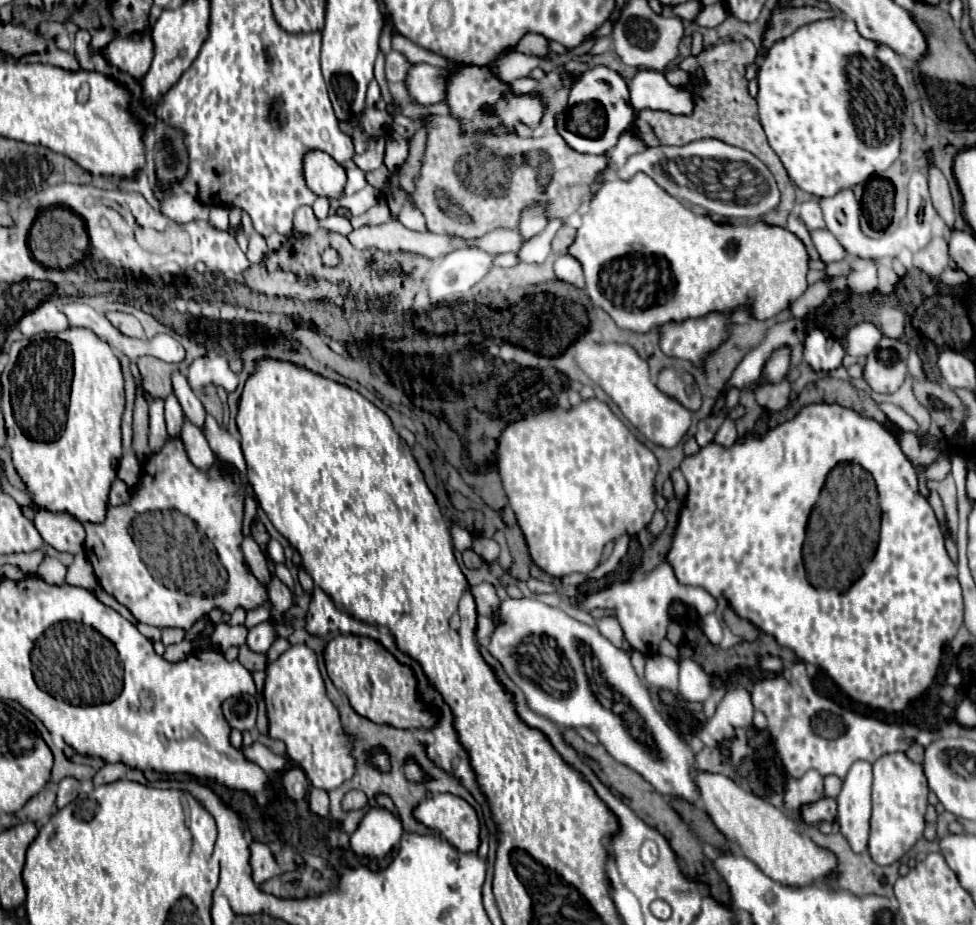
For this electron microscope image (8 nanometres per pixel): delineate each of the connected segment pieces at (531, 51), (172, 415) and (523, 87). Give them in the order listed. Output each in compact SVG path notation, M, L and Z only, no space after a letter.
M526 33L512 49L506 49L504 55L512 53L512 51L520 51L520 53L526 53L526 55L536 55L536 57L546 57L548 41L546 41L546 37L542 37L538 33Z
M174 395L166 397L166 425L168 425L168 435L170 437L180 437L182 435L182 423L184 423L184 411L180 409L180 403L176 401Z
M525 77L516 79L512 83L512 86L516 95L523 95L533 90L537 84L538 81L536 81L535 79Z

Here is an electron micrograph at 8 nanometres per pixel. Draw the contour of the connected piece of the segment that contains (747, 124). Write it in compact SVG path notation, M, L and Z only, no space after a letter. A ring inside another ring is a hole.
M750 39L744 41L720 41L718 45L710 49L702 49L698 55L688 55L680 61L678 69L686 71L690 75L690 85L686 87L692 93L692 99L696 101L696 109L684 117L676 117L672 113L664 111L654 111L654 109L642 109L636 113L636 135L646 143L646 147L658 147L658 145L686 145L696 139L704 137L716 137L722 139L730 145L742 147L756 155L768 169L774 173L780 193L782 193L782 203L776 211L770 211L762 219L770 225L786 225L788 213L794 209L794 183L790 181L784 165L780 163L778 155L770 149L766 135L762 131L762 125L758 121L758 109L756 101L748 93L748 81L744 77L746 65L756 61L756 47Z

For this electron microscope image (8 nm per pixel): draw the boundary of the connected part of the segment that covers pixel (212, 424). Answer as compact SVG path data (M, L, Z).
M206 417L206 423L204 423L204 429L202 433L206 435L210 447L222 455L226 461L230 461L232 465L241 473L247 472L246 462L242 451L240 451L240 443L238 439L234 439L226 429L222 429L214 417Z

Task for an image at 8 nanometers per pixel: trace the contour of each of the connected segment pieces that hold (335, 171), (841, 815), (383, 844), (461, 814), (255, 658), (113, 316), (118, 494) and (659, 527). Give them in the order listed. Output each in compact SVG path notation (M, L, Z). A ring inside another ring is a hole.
M314 149L304 155L304 179L316 195L340 197L346 173L328 153Z
M856 761L848 771L842 791L836 799L840 829L856 853L866 851L870 831L872 763Z
M374 805L362 817L358 829L350 835L350 847L360 855L360 847L368 847L366 855L384 857L394 845L398 845L404 833L402 821L396 811Z
M452 793L428 797L414 809L414 817L442 833L462 853L476 853L480 847L480 821L470 803Z
M248 645L240 647L240 657L238 661L248 669L248 671L256 671L256 669L266 669L268 667L268 659L266 653L254 653Z
M108 313L106 317L108 317L110 323L116 325L124 335L128 335L128 337L140 337L140 339L146 337L140 321L138 321L134 315L128 315L128 313Z
M116 479L116 481L112 483L108 503L110 503L110 505L122 505L122 503L128 503L128 501L130 501L130 495L132 495L132 489L130 489L124 481Z
M656 511L656 513L654 513L654 519L652 519L652 521L650 521L650 525L648 525L648 533L650 533L652 537L658 537L664 529L666 529L664 513L662 513L662 511Z

